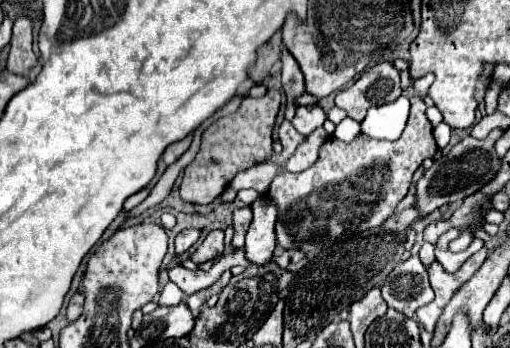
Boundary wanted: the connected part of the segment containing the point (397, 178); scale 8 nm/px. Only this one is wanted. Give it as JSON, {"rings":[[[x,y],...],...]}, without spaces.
{"rings":[[[412,96],[412,110],[410,110],[410,118],[406,124],[404,134],[396,140],[396,142],[388,142],[388,140],[376,140],[370,138],[366,134],[358,134],[352,142],[342,142],[338,138],[328,138],[322,146],[320,146],[320,156],[318,156],[318,164],[314,164],[312,168],[300,172],[300,174],[292,174],[288,170],[284,170],[284,164],[288,162],[288,158],[296,152],[296,146],[304,142],[304,136],[296,132],[296,128],[284,120],[280,124],[280,142],[282,142],[282,152],[280,154],[272,154],[268,162],[278,164],[282,170],[274,176],[268,192],[270,192],[270,200],[278,206],[278,218],[276,218],[276,242],[278,246],[282,246],[284,250],[316,250],[318,246],[328,246],[330,242],[338,240],[340,236],[348,236],[354,232],[362,232],[374,226],[380,226],[398,206],[398,202],[406,196],[410,184],[412,184],[412,174],[418,170],[418,166],[426,160],[432,158],[438,152],[434,134],[432,134],[432,124],[426,118],[426,104],[422,96]]]}

